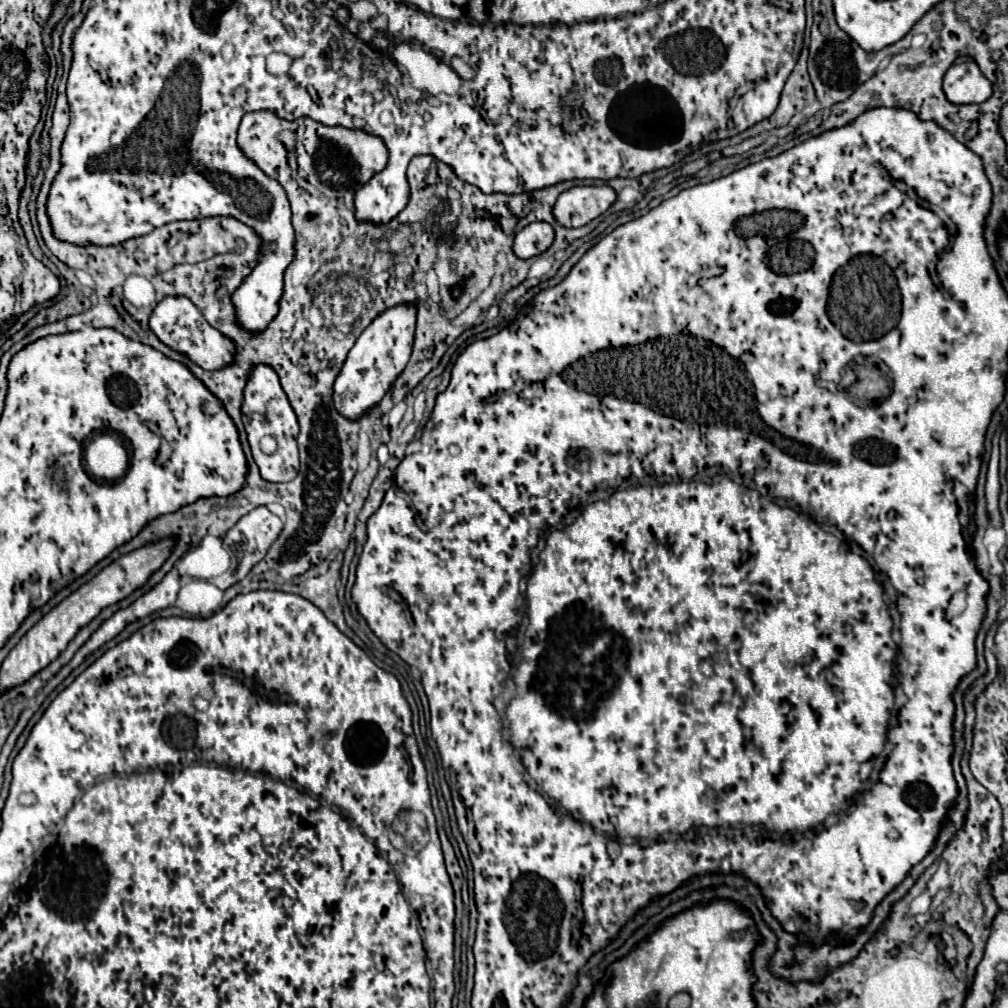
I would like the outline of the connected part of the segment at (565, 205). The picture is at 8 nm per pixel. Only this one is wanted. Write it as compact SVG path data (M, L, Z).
M574 186L558 196L558 200L552 208L552 214L560 226L578 228L578 226L592 222L600 214L604 214L614 204L614 200L616 200L616 192L610 186Z

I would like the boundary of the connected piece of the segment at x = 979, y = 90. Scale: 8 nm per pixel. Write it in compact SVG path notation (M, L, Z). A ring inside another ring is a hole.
M962 62L962 64L954 64L950 66L950 70L946 72L944 78L958 78L960 84L950 84L944 88L946 96L952 100L978 100L984 102L988 100L988 96L992 96L992 84L984 78L984 74L980 72L978 64L974 62Z

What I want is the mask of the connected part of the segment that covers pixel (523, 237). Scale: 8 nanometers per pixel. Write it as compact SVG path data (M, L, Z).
M532 222L514 236L514 254L522 260L540 256L550 248L554 240L554 230L546 222Z

